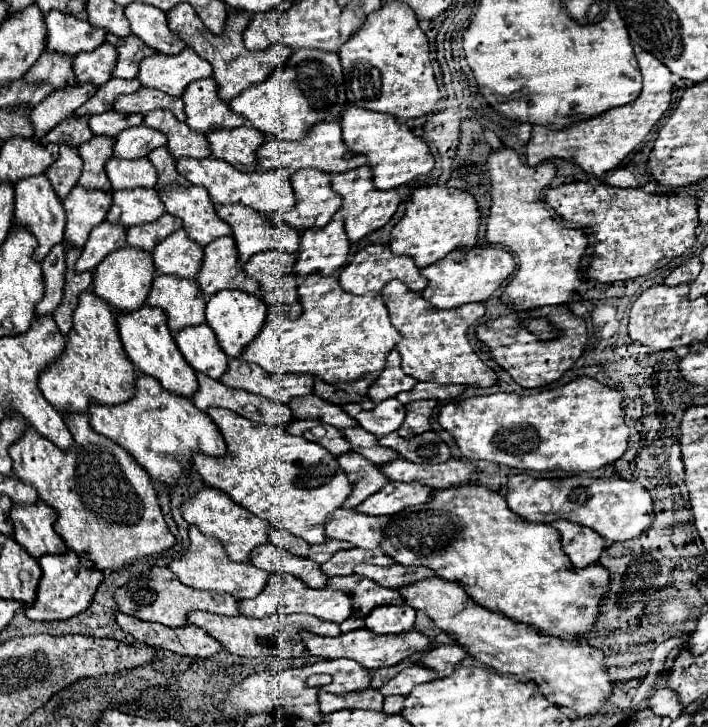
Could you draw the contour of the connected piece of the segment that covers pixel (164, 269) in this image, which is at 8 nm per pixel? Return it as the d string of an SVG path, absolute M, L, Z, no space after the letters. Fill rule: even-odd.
M179 228L169 238L159 242L153 250L153 262L157 274L171 274L193 280L199 272L201 260L203 260L203 248L197 242L193 244L183 228Z

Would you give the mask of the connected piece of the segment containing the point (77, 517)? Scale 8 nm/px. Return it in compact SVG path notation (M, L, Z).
M71 414L65 424L75 440L69 452L59 450L53 442L27 428L23 442L11 446L11 460L13 474L31 484L39 500L57 512L55 532L67 548L75 554L85 554L93 570L101 572L117 572L129 562L169 550L175 544L175 536L163 520L157 492L147 472L121 446L93 432L87 414Z

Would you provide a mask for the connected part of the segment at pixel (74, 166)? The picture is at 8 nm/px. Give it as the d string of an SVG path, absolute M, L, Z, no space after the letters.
M61 146L57 162L51 166L51 170L47 170L47 178L59 200L65 200L65 196L77 184L79 174L81 174L81 158L77 154L77 148Z

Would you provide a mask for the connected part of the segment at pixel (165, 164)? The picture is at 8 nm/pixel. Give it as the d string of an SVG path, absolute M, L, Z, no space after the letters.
M163 146L163 148L153 150L147 158L151 160L151 164L155 166L157 176L159 176L157 186L155 186L155 190L157 190L157 192L161 192L163 188L167 188L167 186L171 186L171 184L191 186L191 182L187 182L183 176L179 176L179 174L177 174L177 170L175 170L175 158L171 158L171 154L167 152L167 148L165 148L165 146Z

